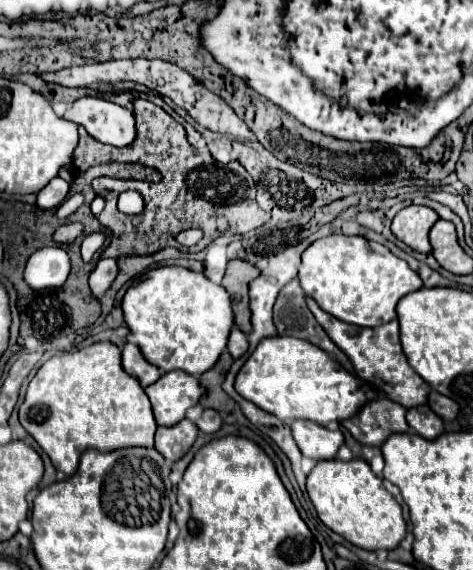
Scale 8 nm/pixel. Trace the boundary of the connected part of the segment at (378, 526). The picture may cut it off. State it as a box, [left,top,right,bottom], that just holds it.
[306,459,406,551]

